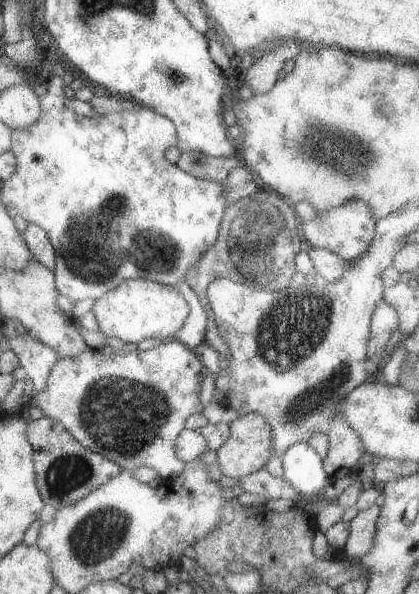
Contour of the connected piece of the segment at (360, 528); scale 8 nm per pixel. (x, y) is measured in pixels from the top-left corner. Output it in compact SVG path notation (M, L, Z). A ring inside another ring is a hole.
M376 503L358 515L350 523L350 539L345 546L345 555L353 558L362 557L372 547L376 522L380 515L380 506Z

